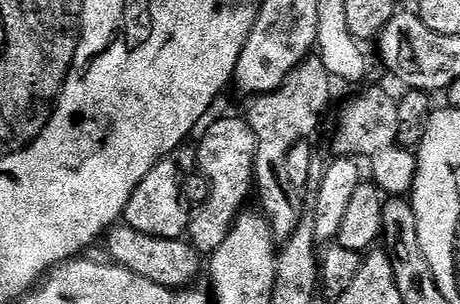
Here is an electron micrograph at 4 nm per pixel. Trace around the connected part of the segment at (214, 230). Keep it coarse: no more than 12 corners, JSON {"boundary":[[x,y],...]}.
{"boundary":[[223,117],[197,144],[211,194],[189,240],[210,255],[255,189],[257,139]]}

